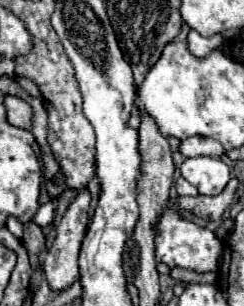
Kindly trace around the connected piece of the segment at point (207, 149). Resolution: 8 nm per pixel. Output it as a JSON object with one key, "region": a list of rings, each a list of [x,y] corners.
{"region":[[[193,135],[181,141],[179,151],[185,157],[199,157],[199,155],[209,155],[209,157],[221,157],[225,153],[225,149],[219,145],[219,141],[211,139],[211,137],[201,137],[201,135]]]}

